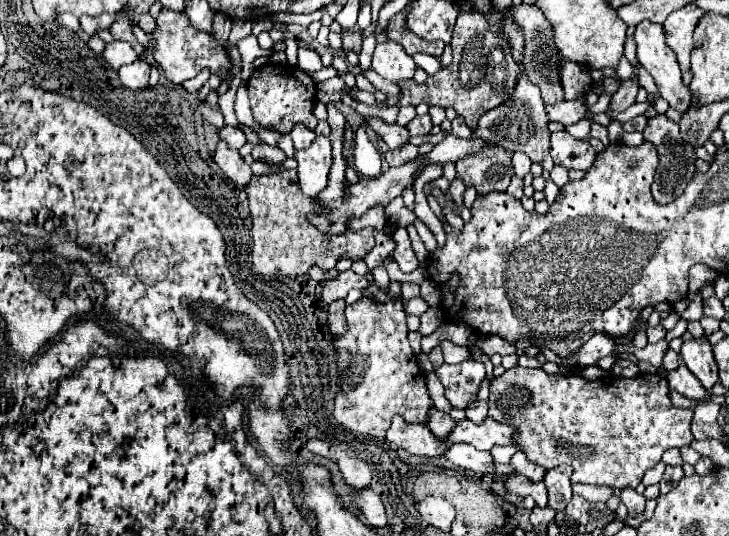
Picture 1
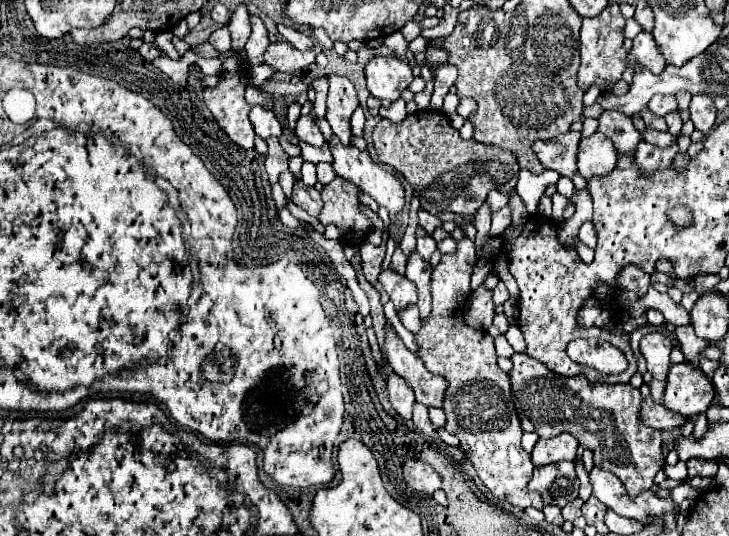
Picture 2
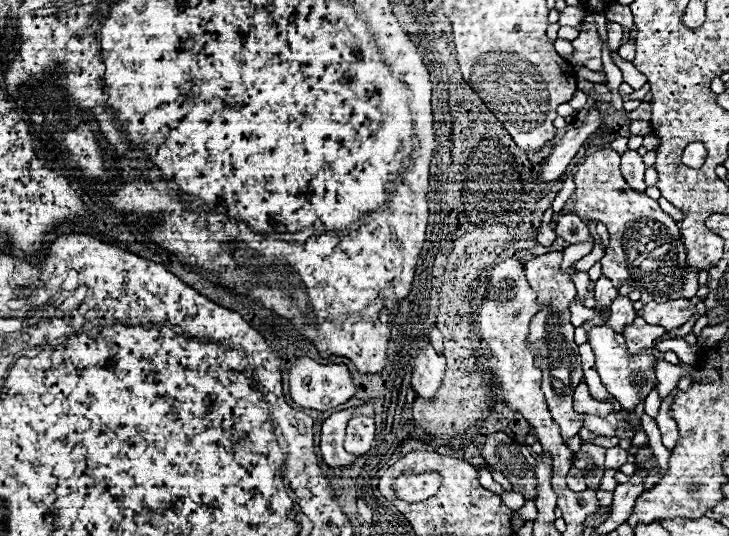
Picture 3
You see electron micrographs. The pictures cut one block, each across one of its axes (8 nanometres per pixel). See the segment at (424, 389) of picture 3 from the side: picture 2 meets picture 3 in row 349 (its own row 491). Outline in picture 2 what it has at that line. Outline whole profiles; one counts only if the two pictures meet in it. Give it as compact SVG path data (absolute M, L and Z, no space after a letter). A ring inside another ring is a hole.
M410 458L404 462L404 480L418 492L426 492L426 494L432 494L434 490L438 490L442 486L442 480L438 476L438 472L422 462L422 460L416 460L416 458Z

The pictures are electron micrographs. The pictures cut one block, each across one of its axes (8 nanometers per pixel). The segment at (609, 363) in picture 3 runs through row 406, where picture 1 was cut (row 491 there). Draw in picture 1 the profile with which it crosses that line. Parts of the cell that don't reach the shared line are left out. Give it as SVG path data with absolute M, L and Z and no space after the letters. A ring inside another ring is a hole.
M624 488L622 494L620 494L620 500L624 502L624 506L628 508L628 514L630 516L638 516L644 512L644 506L646 506L646 498L636 492L634 488Z

